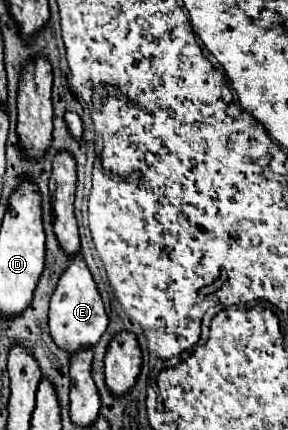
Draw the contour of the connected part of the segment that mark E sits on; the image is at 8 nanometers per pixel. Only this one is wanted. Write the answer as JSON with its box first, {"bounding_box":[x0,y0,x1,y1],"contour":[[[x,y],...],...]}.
{"bounding_box":[50,254,108,352],"contour":[[[74,254],[70,258],[68,268],[62,272],[50,300],[50,334],[62,350],[76,352],[84,346],[94,346],[100,340],[100,336],[106,332],[106,326],[108,326],[108,316],[104,310],[104,302],[98,294],[96,282],[82,256]]]}

